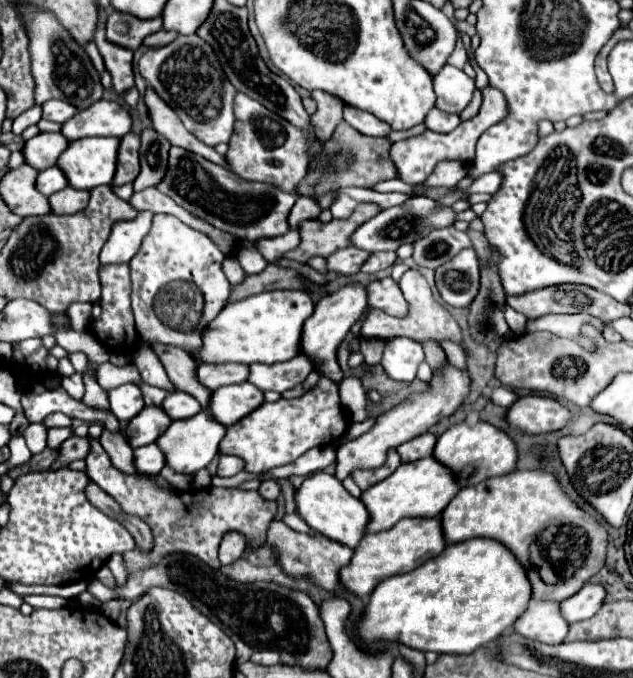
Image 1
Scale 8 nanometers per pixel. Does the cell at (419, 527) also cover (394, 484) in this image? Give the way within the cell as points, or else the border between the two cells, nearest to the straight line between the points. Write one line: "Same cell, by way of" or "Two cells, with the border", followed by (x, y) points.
Two cells, with the border (365, 535), (390, 530), (390, 528), (393, 528), (404, 518), (439, 517)

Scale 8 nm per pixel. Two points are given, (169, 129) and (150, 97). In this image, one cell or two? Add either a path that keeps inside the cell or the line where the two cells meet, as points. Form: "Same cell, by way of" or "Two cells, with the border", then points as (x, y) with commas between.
Same cell, by way of (159, 113)

